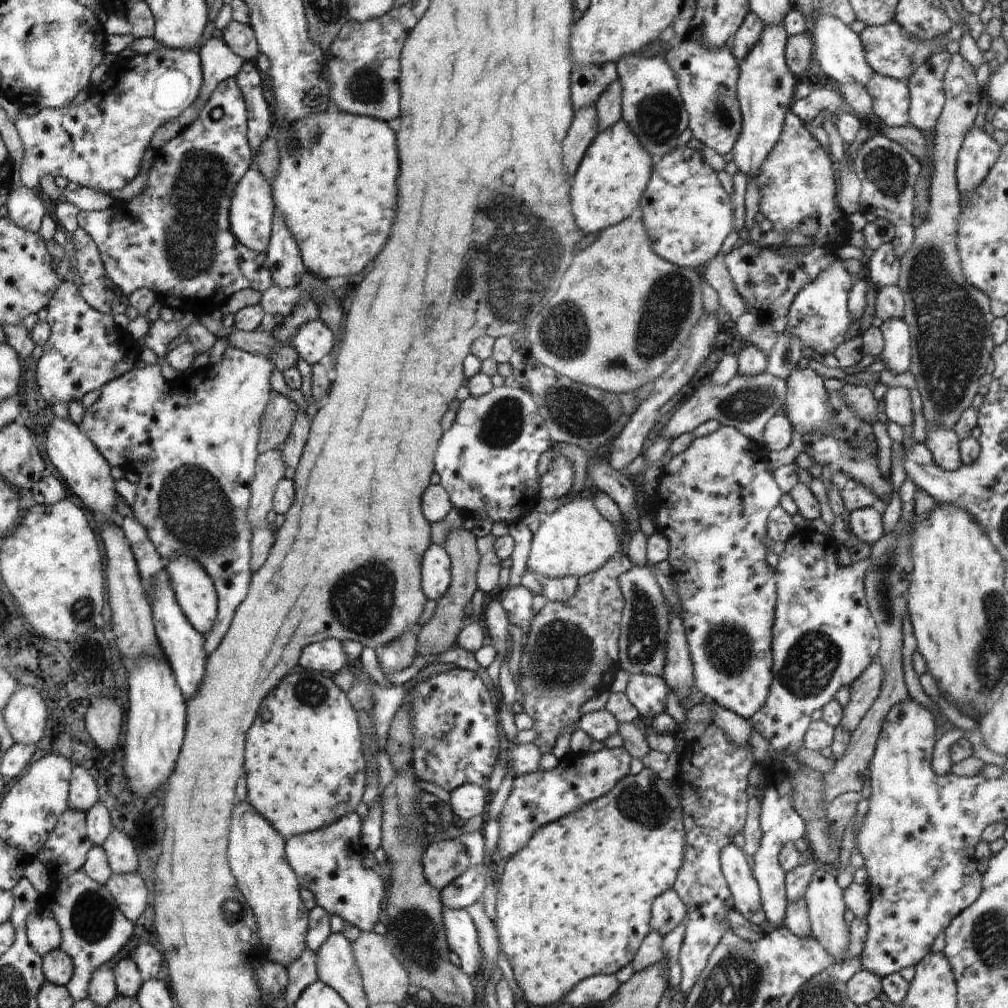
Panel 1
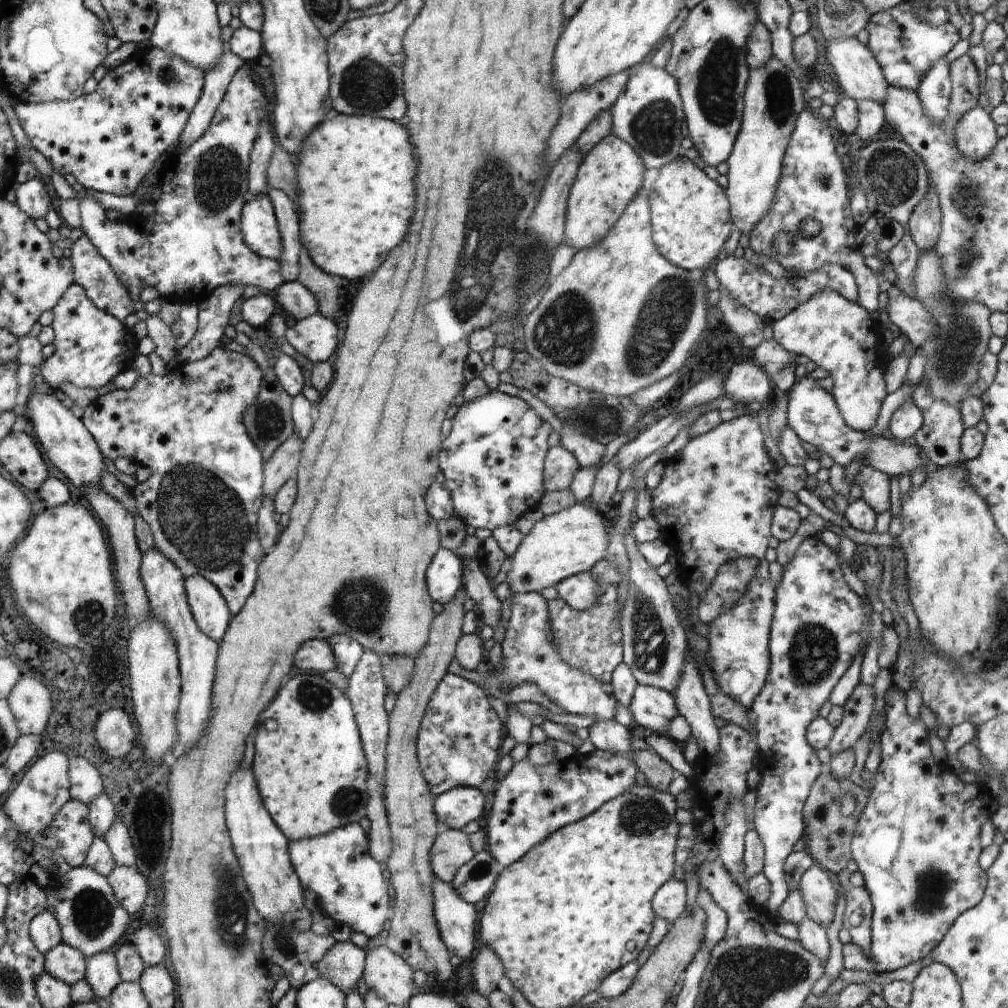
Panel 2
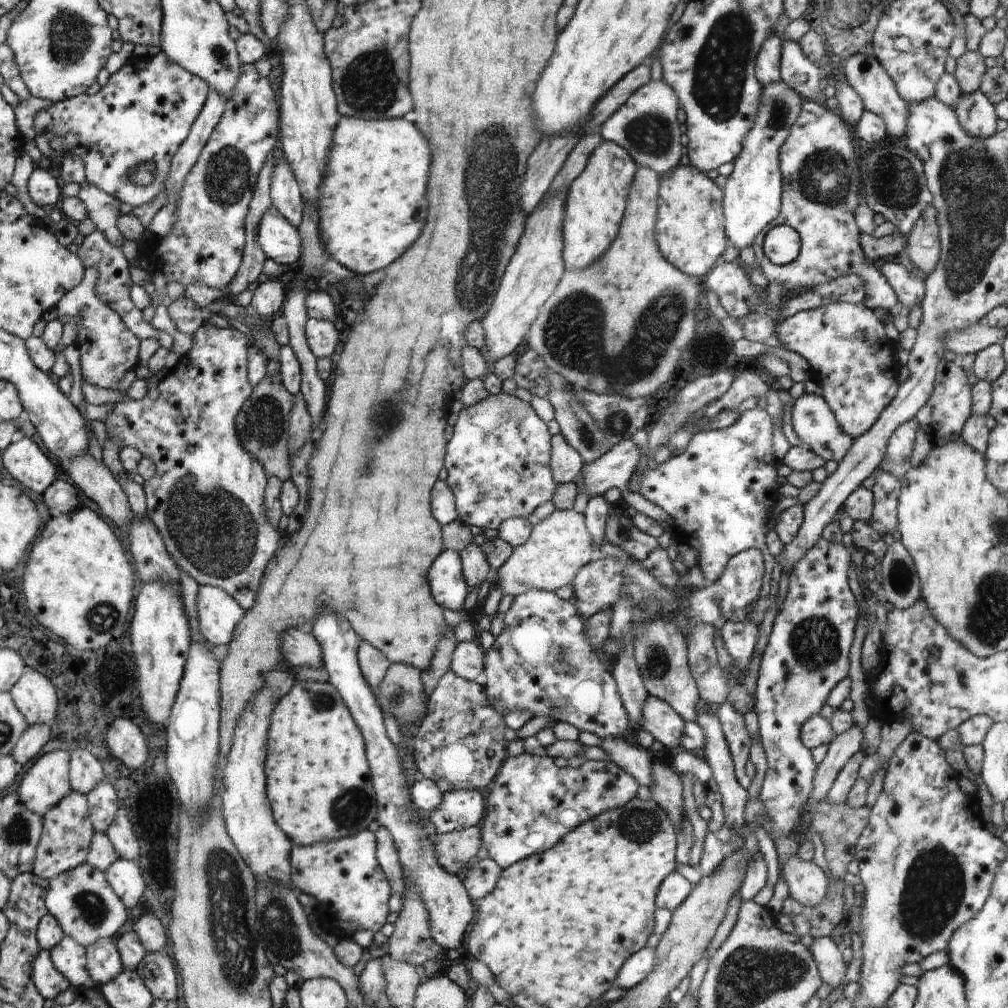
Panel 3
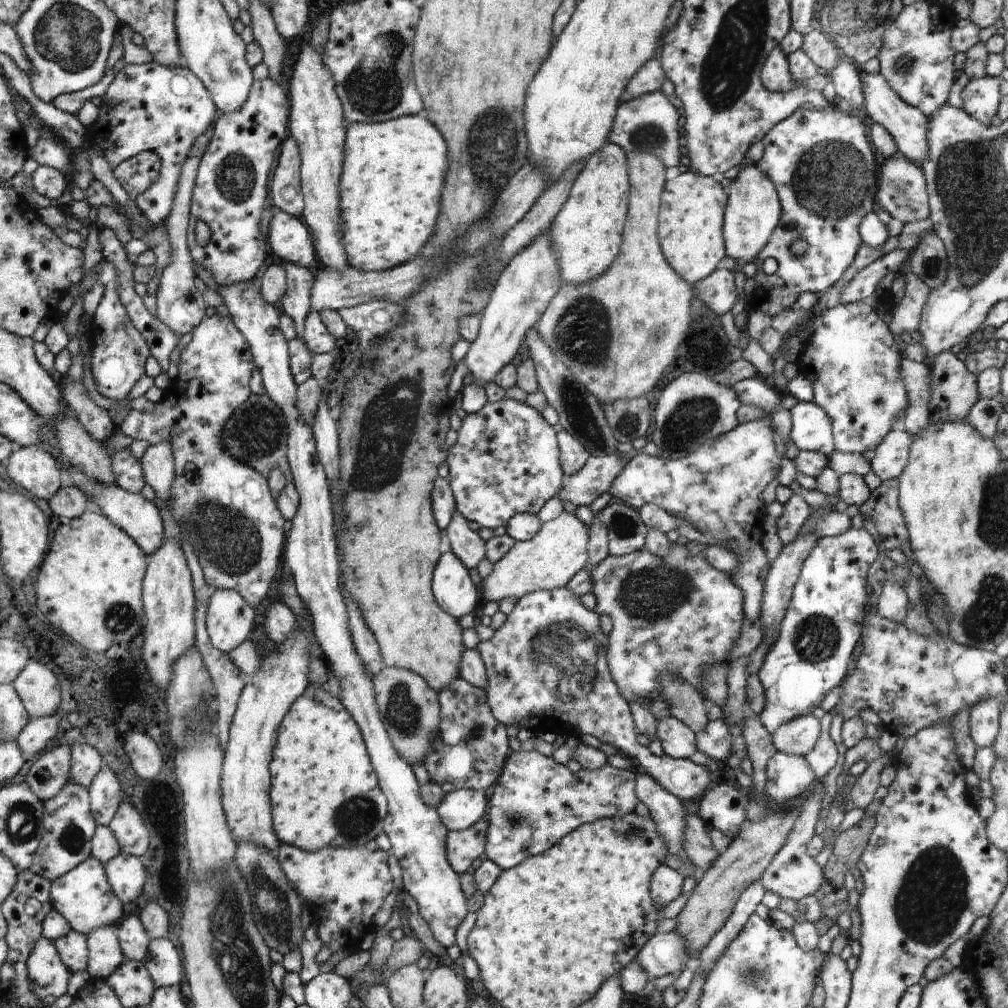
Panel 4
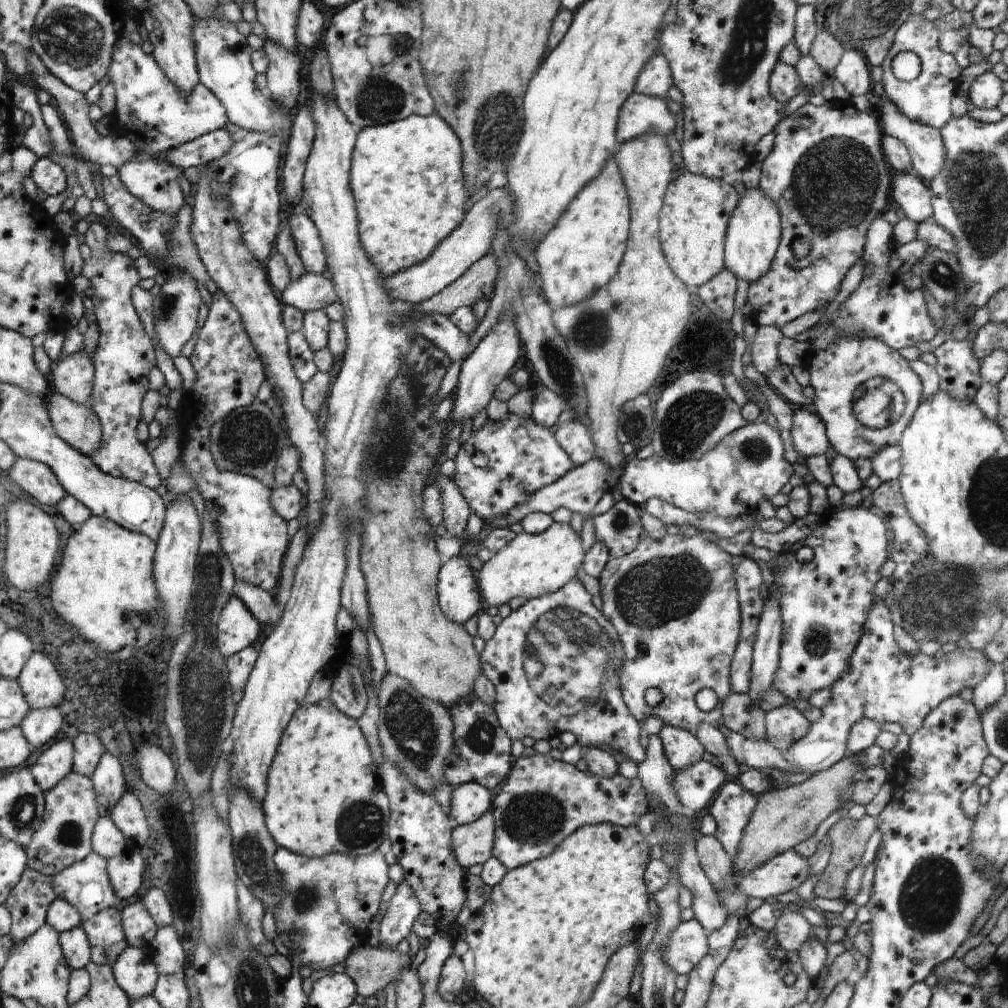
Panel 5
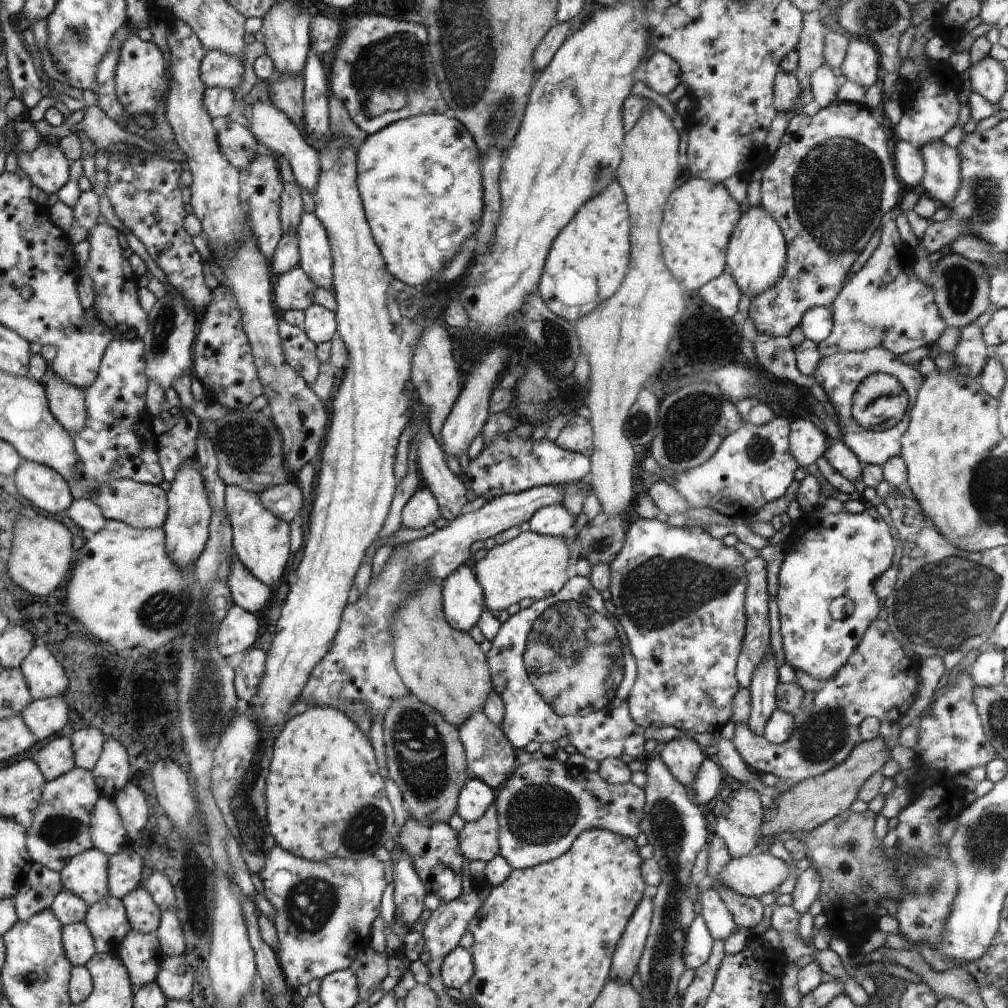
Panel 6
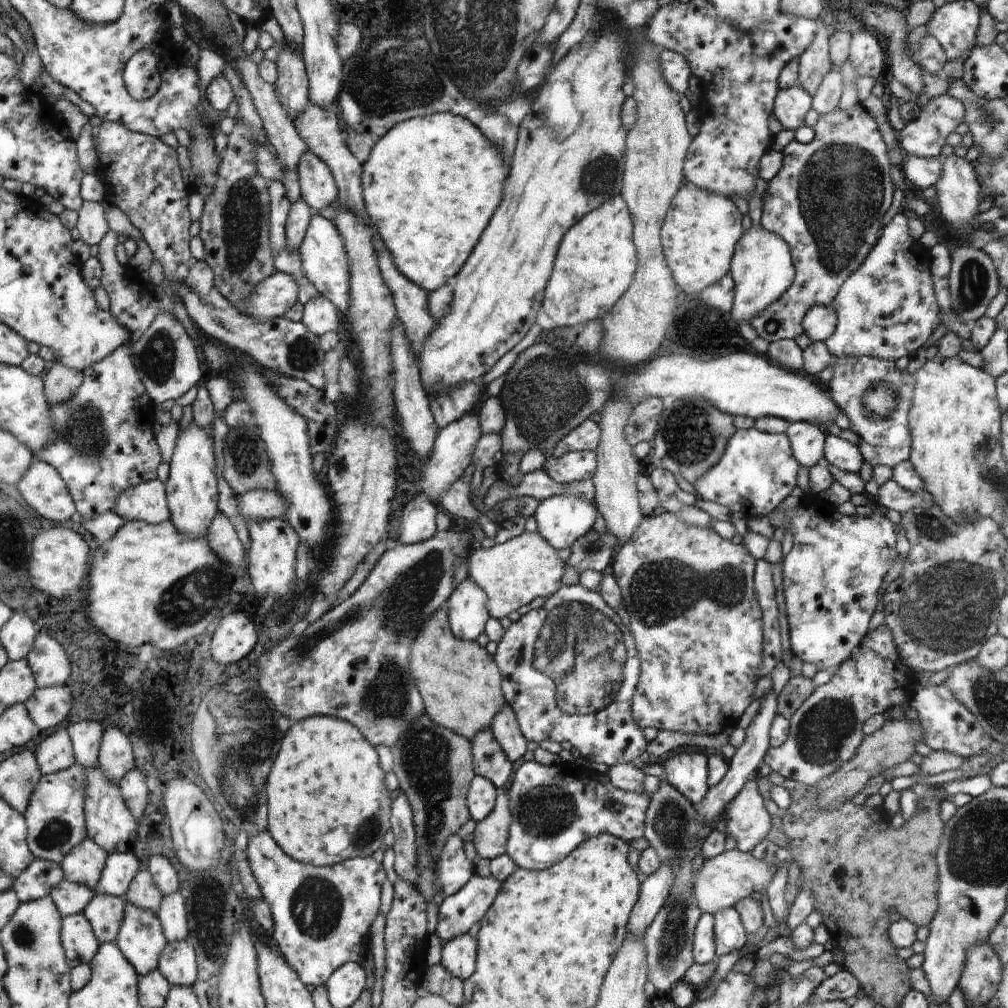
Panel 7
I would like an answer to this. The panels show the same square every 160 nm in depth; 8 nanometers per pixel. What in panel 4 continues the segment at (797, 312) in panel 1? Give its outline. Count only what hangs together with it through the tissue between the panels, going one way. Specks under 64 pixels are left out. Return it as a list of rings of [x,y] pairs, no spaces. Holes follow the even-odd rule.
[[[869,301],[859,303],[838,303],[834,308],[829,308],[823,310],[823,313],[812,317],[809,320],[809,325],[812,326],[812,332],[807,337],[804,345],[805,353],[810,355],[810,368],[812,369],[812,374],[806,374],[806,378],[811,382],[813,390],[813,401],[821,406],[830,417],[833,439],[835,442],[836,451],[842,451],[847,453],[858,453],[858,454],[868,454],[872,452],[880,444],[880,441],[890,432],[890,429],[896,428],[894,424],[895,416],[900,412],[906,410],[908,407],[908,394],[906,393],[906,388],[902,382],[902,372],[900,368],[900,362],[904,356],[902,352],[898,349],[898,345],[894,341],[893,334],[889,329],[889,326],[876,315],[875,309],[870,306]]]

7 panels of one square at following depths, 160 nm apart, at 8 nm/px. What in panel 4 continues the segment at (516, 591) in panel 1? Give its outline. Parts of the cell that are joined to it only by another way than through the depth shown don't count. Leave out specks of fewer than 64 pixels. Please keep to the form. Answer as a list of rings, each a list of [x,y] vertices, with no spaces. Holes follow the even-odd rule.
[[[540,589],[519,598],[504,624],[494,631],[492,638],[480,641],[477,651],[487,669],[488,704],[497,720],[504,725],[518,724],[528,728],[538,737],[545,733],[564,737],[590,734],[600,742],[615,746],[618,752],[635,760],[637,769],[648,773],[668,792],[675,794],[684,804],[695,806],[706,789],[710,788],[710,769],[689,759],[652,754],[636,740],[637,730],[627,700],[620,694],[607,663],[609,638],[600,628],[599,614],[588,610],[579,595],[566,589]]]

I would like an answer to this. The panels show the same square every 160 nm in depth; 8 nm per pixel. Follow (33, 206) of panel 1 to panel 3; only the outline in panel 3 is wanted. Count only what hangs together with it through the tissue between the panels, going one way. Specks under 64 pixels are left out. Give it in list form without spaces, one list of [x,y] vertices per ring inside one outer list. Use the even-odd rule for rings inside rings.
[[[39,166],[33,170],[26,188],[28,188],[32,202],[42,208],[50,206],[50,204],[58,204],[58,200],[60,200],[60,184],[46,170],[46,166]]]

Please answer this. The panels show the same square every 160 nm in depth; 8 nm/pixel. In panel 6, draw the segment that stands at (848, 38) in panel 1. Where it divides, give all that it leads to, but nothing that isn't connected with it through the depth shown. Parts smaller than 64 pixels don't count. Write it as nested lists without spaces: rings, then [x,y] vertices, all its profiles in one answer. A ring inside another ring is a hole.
[[[942,140],[930,142],[920,149],[924,158],[924,176],[920,191],[938,205],[947,207],[960,188],[962,158],[960,152]]]

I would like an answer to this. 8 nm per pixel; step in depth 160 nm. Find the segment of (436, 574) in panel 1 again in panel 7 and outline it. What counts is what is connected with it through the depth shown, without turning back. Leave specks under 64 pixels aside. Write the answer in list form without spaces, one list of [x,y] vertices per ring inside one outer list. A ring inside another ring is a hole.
[[[469,576],[461,580],[447,600],[451,631],[464,640],[476,640],[486,630],[491,613],[486,612],[486,595]]]

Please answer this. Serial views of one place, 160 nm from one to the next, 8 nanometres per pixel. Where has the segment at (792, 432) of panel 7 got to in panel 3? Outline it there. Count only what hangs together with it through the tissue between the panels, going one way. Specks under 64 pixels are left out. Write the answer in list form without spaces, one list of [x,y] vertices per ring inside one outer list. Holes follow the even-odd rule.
[[[804,393],[794,400],[792,406],[792,426],[798,438],[802,442],[806,442],[811,450],[825,461],[839,463],[853,445],[853,438],[840,428],[832,409],[828,406],[824,397],[820,395]]]

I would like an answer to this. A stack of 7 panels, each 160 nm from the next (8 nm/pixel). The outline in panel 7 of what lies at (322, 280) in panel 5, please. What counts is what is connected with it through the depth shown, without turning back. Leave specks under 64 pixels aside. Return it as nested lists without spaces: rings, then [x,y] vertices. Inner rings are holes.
[[[276,273],[274,276],[264,279],[262,283],[257,285],[255,290],[251,293],[244,309],[238,309],[238,312],[251,316],[256,321],[267,321],[268,319],[278,319],[286,316],[286,312],[290,310],[299,300],[299,284],[297,280],[288,273]]]

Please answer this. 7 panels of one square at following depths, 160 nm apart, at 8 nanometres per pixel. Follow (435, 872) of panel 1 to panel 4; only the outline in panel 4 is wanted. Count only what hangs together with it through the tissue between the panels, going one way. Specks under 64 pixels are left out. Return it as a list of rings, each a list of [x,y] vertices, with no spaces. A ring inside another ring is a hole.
[[[486,818],[479,820],[474,826],[461,831],[449,831],[446,840],[447,859],[456,872],[464,874],[470,864],[484,854],[487,846]]]

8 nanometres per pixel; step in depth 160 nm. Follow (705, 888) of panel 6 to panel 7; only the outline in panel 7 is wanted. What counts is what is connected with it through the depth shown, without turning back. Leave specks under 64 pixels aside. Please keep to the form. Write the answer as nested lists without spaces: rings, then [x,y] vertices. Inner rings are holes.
[[[734,907],[723,908],[713,914],[716,939],[716,954],[740,950],[748,944],[747,934],[738,911]]]

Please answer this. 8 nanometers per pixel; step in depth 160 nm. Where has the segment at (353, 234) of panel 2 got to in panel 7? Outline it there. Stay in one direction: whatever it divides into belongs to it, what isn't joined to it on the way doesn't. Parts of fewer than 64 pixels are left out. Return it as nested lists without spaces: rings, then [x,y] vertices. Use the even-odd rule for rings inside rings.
[[[451,112],[436,113],[423,117],[412,117],[402,123],[392,127],[386,135],[377,138],[376,144],[371,148],[366,162],[362,165],[361,185],[363,188],[363,197],[365,209],[369,220],[374,223],[377,233],[382,239],[384,246],[389,252],[394,266],[408,280],[417,284],[420,288],[429,291],[435,291],[451,283],[457,272],[464,266],[466,259],[470,256],[472,249],[478,244],[482,231],[487,227],[493,212],[498,208],[503,193],[503,184],[509,173],[509,165],[503,163],[503,156],[499,148],[483,135],[483,131],[474,124],[470,123],[466,117],[456,116]]]

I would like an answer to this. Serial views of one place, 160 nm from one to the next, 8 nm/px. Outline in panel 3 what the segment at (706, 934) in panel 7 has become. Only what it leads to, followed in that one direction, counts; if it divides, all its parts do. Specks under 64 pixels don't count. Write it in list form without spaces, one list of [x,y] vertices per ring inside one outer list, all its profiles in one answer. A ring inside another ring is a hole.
[[[644,947],[626,959],[615,983],[618,988],[628,990],[642,982],[655,965],[655,949]]]

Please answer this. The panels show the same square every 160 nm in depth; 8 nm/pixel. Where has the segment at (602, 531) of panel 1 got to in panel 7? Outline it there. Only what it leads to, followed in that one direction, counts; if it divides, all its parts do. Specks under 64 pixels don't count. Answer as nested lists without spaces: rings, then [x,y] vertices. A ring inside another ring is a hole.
[[[524,531],[516,538],[489,549],[478,546],[466,558],[467,574],[488,595],[488,612],[491,616],[504,618],[534,598],[546,598],[558,591],[558,582],[564,574],[564,564],[558,558],[556,548],[540,533]]]

